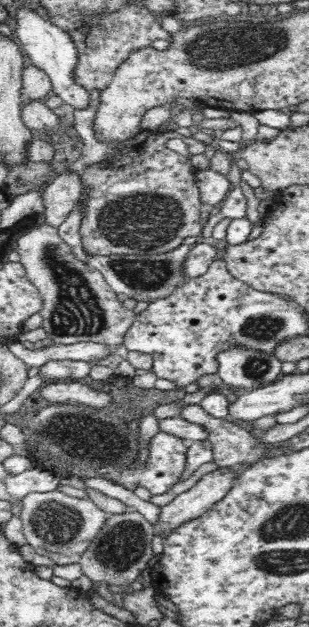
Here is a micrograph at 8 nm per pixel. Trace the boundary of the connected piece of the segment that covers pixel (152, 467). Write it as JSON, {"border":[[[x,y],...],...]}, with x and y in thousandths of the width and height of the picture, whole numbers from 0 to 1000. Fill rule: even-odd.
{"border":[[[518,687],[479,705],[479,734],[460,745],[447,745],[440,734],[421,746],[350,743],[350,746],[317,746],[317,754],[330,764],[343,764],[362,772],[398,775],[414,781],[440,781],[440,777],[472,778],[492,789],[511,791],[544,785],[579,769],[583,759],[602,746],[608,710],[602,702]]]}

